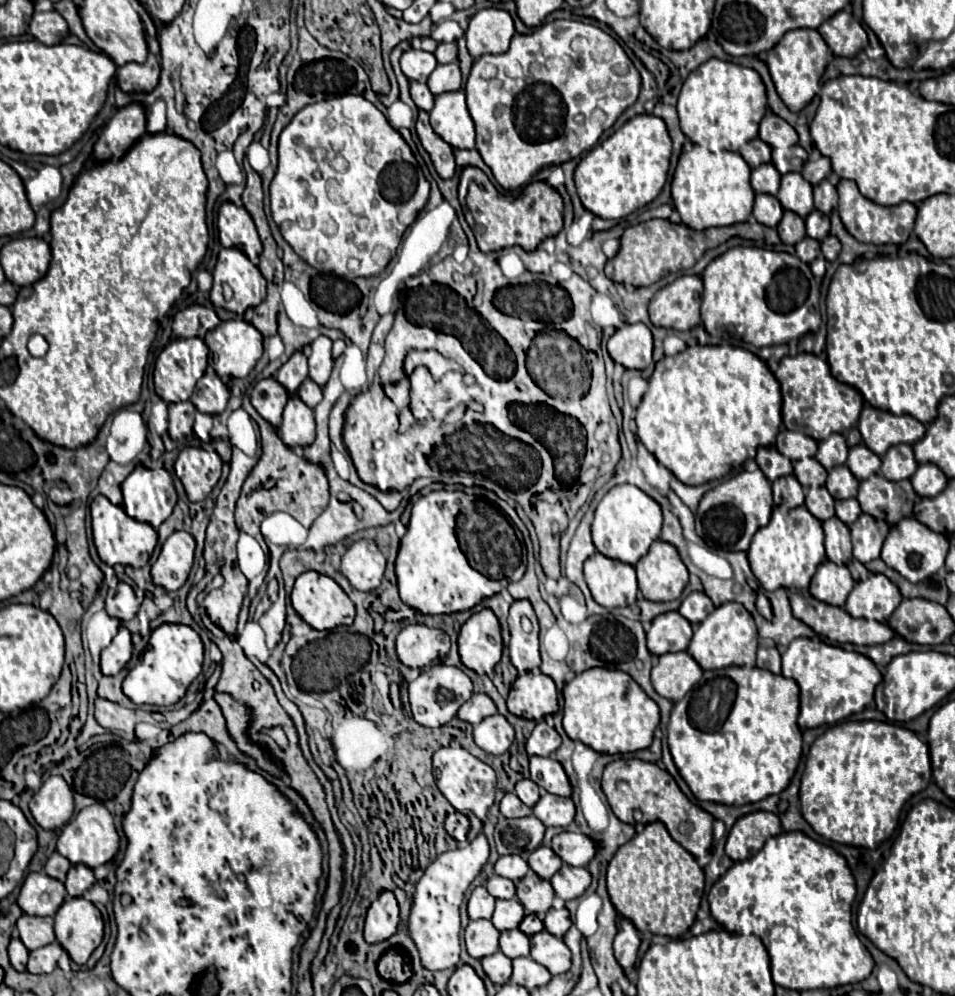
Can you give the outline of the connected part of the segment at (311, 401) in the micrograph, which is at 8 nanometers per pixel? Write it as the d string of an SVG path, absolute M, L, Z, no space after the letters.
M307 376L303 386L299 386L297 396L311 408L315 408L321 402L321 386L315 386L315 382L311 382L311 378Z

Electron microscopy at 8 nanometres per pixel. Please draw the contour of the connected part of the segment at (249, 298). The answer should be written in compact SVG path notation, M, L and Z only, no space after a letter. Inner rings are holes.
M221 248L217 266L213 270L211 302L235 314L243 314L247 308L263 302L267 292L267 280L251 260L235 248ZM223 284L233 290L233 298L225 302Z

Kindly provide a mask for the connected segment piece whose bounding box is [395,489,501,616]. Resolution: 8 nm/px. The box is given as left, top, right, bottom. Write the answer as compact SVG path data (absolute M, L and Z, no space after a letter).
M439 490L421 496L411 512L411 522L407 534L401 538L395 572L399 594L403 602L423 614L453 614L465 612L477 606L481 600L499 592L501 582L485 578L473 570L459 548L455 526L461 512L461 498L467 496L463 491Z

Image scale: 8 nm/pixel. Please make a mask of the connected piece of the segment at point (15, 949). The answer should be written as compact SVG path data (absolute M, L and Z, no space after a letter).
M15 936L9 944L9 960L11 960L11 966L17 970L17 972L25 972L27 970L27 956L29 956L29 950L23 946L23 942Z

